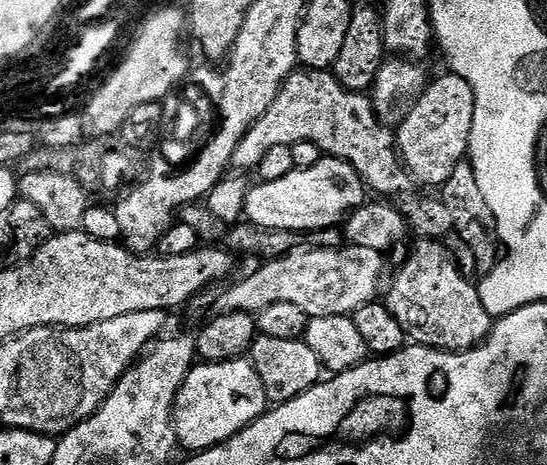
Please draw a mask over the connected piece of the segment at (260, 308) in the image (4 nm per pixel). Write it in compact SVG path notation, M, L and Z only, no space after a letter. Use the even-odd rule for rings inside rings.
M346 244L340 248L311 248L299 246L275 260L265 261L255 270L251 276L246 276L243 280L238 280L219 300L216 300L216 308L219 313L227 312L249 312L257 314L268 310L276 302L292 302L295 306L300 306L304 314L311 318L328 318L329 316L353 317L360 306L368 306L379 299L380 289L384 284L386 272L386 259L383 253L376 250L368 250L368 246L356 246Z

